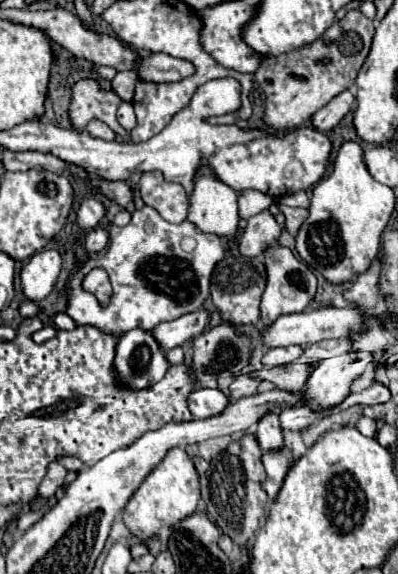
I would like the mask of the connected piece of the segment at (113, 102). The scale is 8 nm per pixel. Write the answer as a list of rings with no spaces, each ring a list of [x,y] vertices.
[[[82,79],[72,89],[70,119],[76,129],[84,129],[88,121],[100,119],[110,125],[114,133],[126,137],[126,131],[116,119],[116,109],[120,107],[120,97],[114,91],[102,91],[100,85],[92,79]]]

